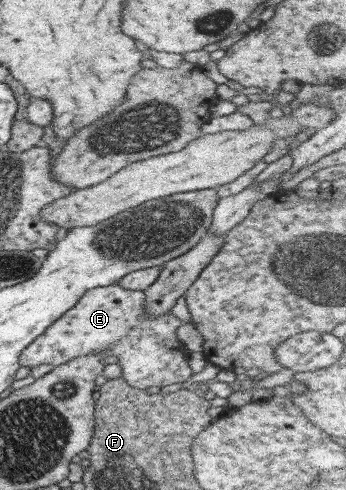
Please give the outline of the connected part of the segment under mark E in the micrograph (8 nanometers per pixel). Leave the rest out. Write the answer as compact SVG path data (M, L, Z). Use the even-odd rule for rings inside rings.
M116 283L86 290L73 308L21 351L18 363L29 368L43 363L55 367L77 356L106 350L108 356L115 356L124 365L120 376L130 388L162 387L189 380L189 352L176 337L176 328L182 322L169 311L159 318L145 318L143 300L143 291L121 288Z

